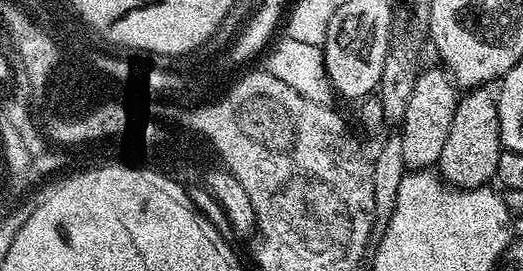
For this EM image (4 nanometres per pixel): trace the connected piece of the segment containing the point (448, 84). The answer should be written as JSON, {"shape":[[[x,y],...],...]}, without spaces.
{"shape":[[[442,67],[427,68],[424,72],[422,69],[416,75],[413,94],[409,94],[409,106],[405,106],[405,118],[397,132],[408,169],[431,170],[438,165],[460,97],[456,81]]]}

